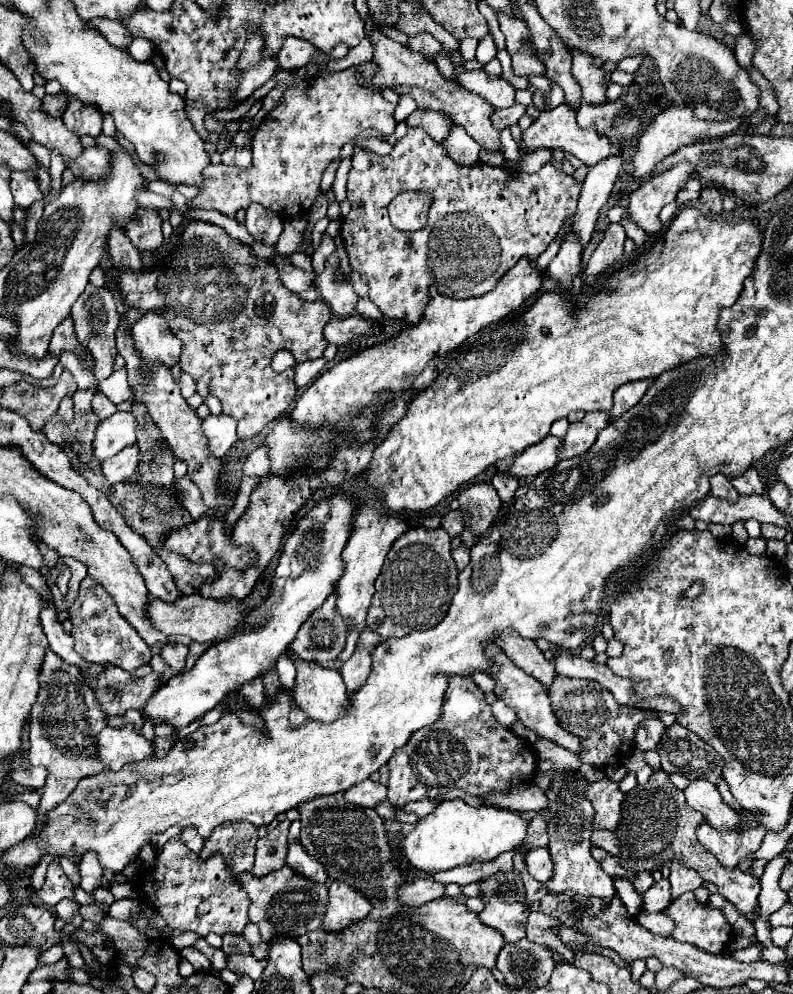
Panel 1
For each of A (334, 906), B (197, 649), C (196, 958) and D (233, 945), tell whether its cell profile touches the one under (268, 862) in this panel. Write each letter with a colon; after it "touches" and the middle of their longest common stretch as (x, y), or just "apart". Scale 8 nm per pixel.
A: apart
B: apart
C: apart
D: apart

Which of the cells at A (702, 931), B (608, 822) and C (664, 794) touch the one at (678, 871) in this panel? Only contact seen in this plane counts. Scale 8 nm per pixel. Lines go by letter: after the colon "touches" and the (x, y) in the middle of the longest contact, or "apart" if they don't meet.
A: touches (683, 893)
B: apart
C: touches (689, 867)

